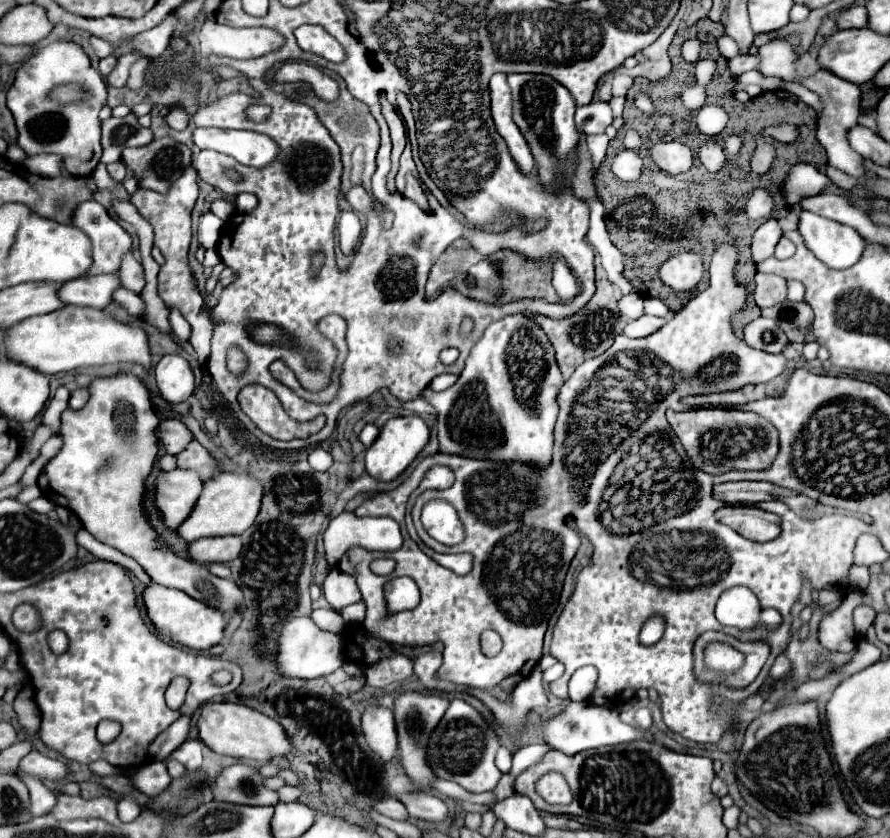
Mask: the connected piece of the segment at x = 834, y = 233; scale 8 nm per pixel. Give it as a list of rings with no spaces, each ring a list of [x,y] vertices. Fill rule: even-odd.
[[[801,212],[799,232],[805,238],[807,248],[811,248],[821,262],[835,270],[853,266],[867,246],[853,228],[813,212]]]

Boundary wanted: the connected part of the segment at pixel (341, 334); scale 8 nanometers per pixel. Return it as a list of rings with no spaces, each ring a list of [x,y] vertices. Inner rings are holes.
[[[331,314],[331,316],[327,316],[327,318],[323,318],[319,322],[319,330],[333,340],[333,344],[339,350],[339,360],[337,362],[341,362],[343,356],[349,352],[347,350],[347,342],[345,342],[345,332],[347,332],[345,318],[343,316],[337,316],[337,314]]]

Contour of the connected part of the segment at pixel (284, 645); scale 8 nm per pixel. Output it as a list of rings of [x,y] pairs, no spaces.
[[[295,618],[295,640],[279,642],[277,664],[281,664],[281,672],[285,672],[285,676],[313,680],[335,672],[337,668],[343,666],[343,662],[345,662],[345,656],[343,656],[341,636],[319,630],[311,618]]]

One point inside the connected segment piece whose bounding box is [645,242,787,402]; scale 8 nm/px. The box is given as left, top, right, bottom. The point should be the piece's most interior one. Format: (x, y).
(700, 338)

